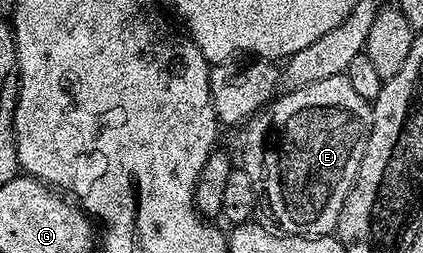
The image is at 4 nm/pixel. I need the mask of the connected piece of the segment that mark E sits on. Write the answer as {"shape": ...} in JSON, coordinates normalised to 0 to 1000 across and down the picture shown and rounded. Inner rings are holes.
{"shape":[[[818,296],[764,308],[764,324],[735,324],[735,340],[657,375],[624,439],[596,462],[586,494],[589,526],[579,538],[574,660],[584,688],[593,688],[593,719],[608,743],[624,818],[626,806],[636,818],[648,877],[657,885],[652,897],[667,921],[688,933],[773,933],[794,905],[811,798],[858,640],[879,482],[875,399],[839,372]]]}

